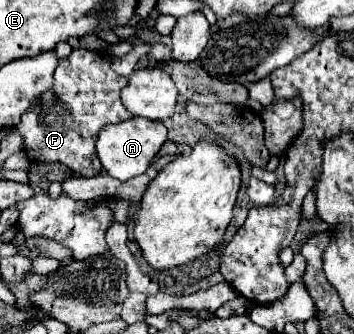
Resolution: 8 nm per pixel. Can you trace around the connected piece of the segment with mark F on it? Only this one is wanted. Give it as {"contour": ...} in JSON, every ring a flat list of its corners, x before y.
{"contour":[[77,48,69,58,59,60,53,88,23,114,21,124,17,126,29,160,61,162,81,176,95,176,101,170,101,162,95,152,97,132,105,124,117,124,131,118,121,102,121,90,127,82,127,78,117,76,111,70,109,56,101,52]]}

